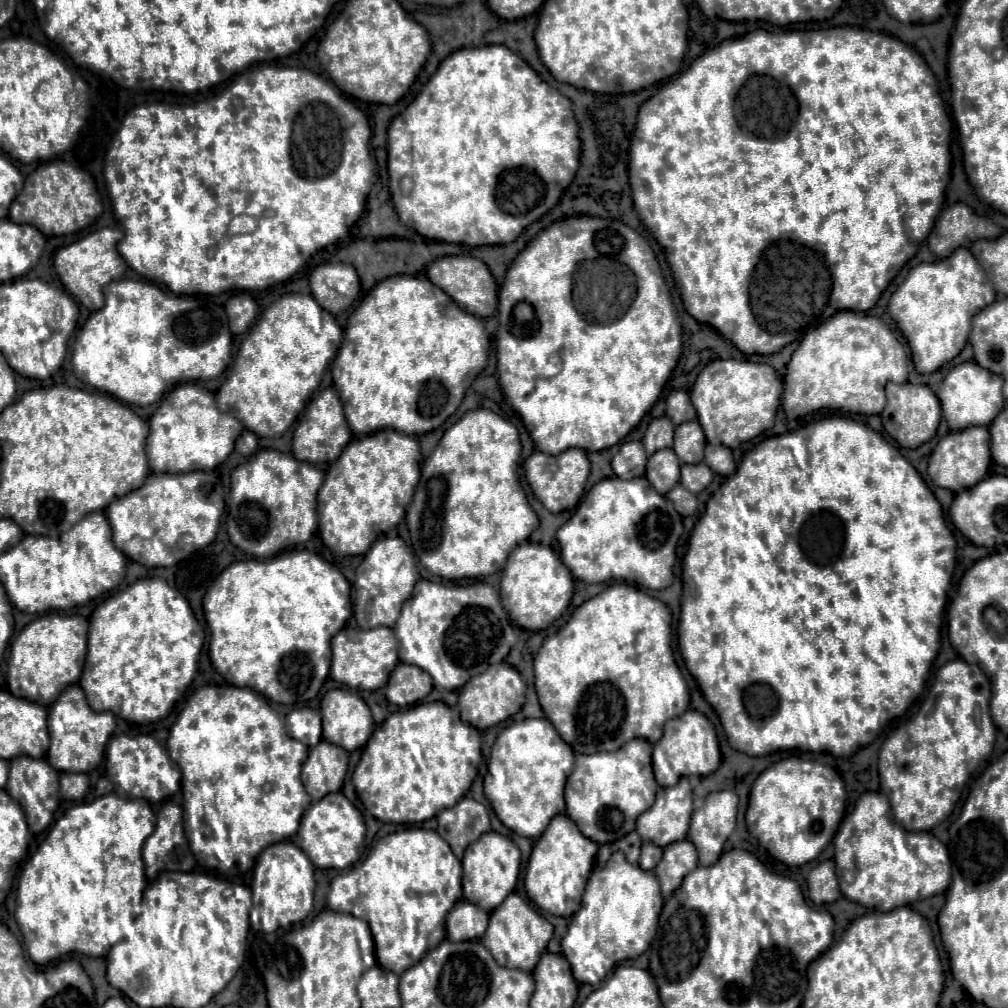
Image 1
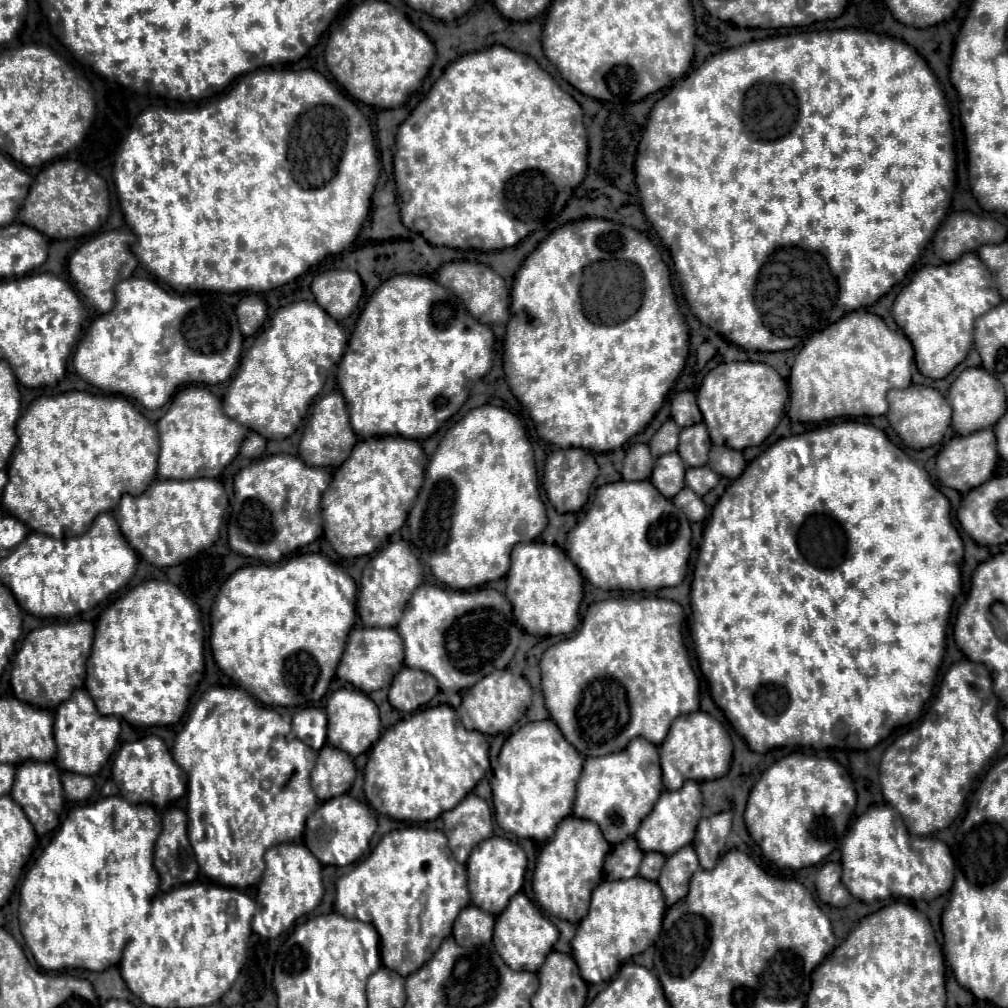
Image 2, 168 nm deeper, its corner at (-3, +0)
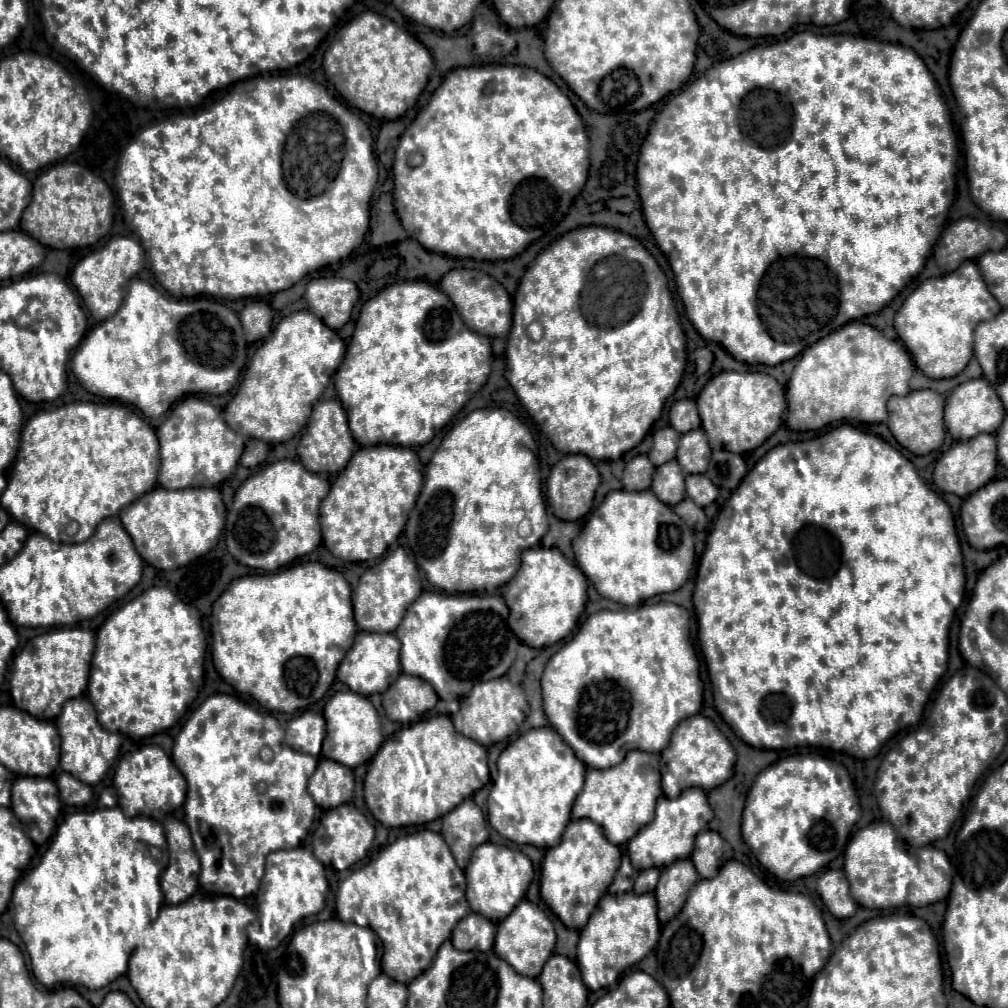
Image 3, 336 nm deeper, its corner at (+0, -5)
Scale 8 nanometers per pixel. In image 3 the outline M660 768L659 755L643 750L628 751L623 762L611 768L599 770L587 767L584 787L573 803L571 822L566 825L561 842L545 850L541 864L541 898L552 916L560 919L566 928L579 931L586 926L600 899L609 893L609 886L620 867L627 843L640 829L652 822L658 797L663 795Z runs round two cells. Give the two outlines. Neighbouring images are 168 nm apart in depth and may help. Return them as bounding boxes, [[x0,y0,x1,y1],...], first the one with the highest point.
[[571,750,663,848],[540,818,624,931]]

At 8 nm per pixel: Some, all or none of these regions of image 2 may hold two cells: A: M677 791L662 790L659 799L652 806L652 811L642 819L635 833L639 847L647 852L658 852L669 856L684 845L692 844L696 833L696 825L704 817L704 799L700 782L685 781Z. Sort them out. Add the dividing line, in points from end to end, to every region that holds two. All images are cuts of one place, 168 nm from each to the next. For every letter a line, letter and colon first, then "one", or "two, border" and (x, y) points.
A: one

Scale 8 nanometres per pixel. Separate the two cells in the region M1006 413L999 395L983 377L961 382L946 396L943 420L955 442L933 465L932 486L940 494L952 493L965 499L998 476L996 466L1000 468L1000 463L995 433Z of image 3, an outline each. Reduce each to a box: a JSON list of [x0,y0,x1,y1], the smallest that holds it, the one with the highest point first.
[[943,378,1006,441],[932,434,1000,499]]

